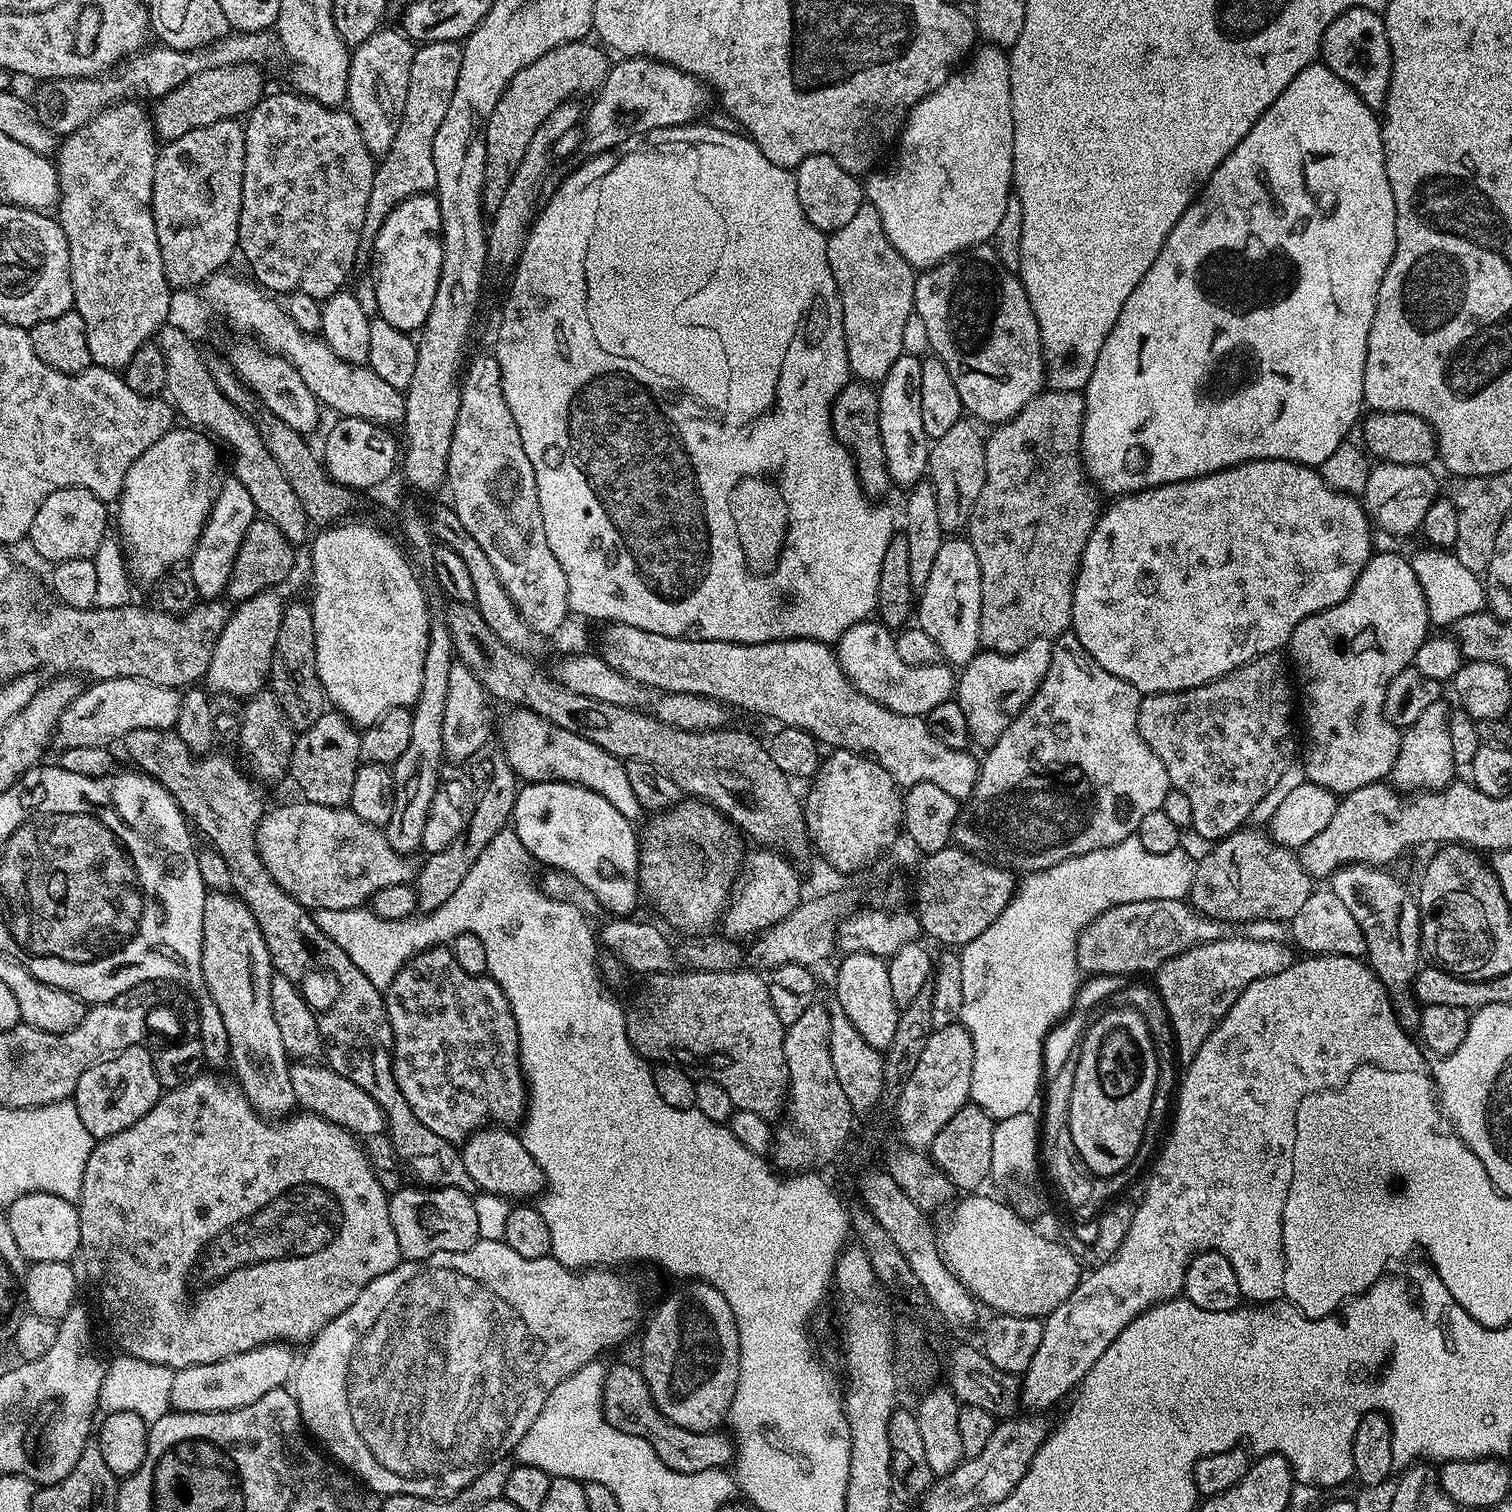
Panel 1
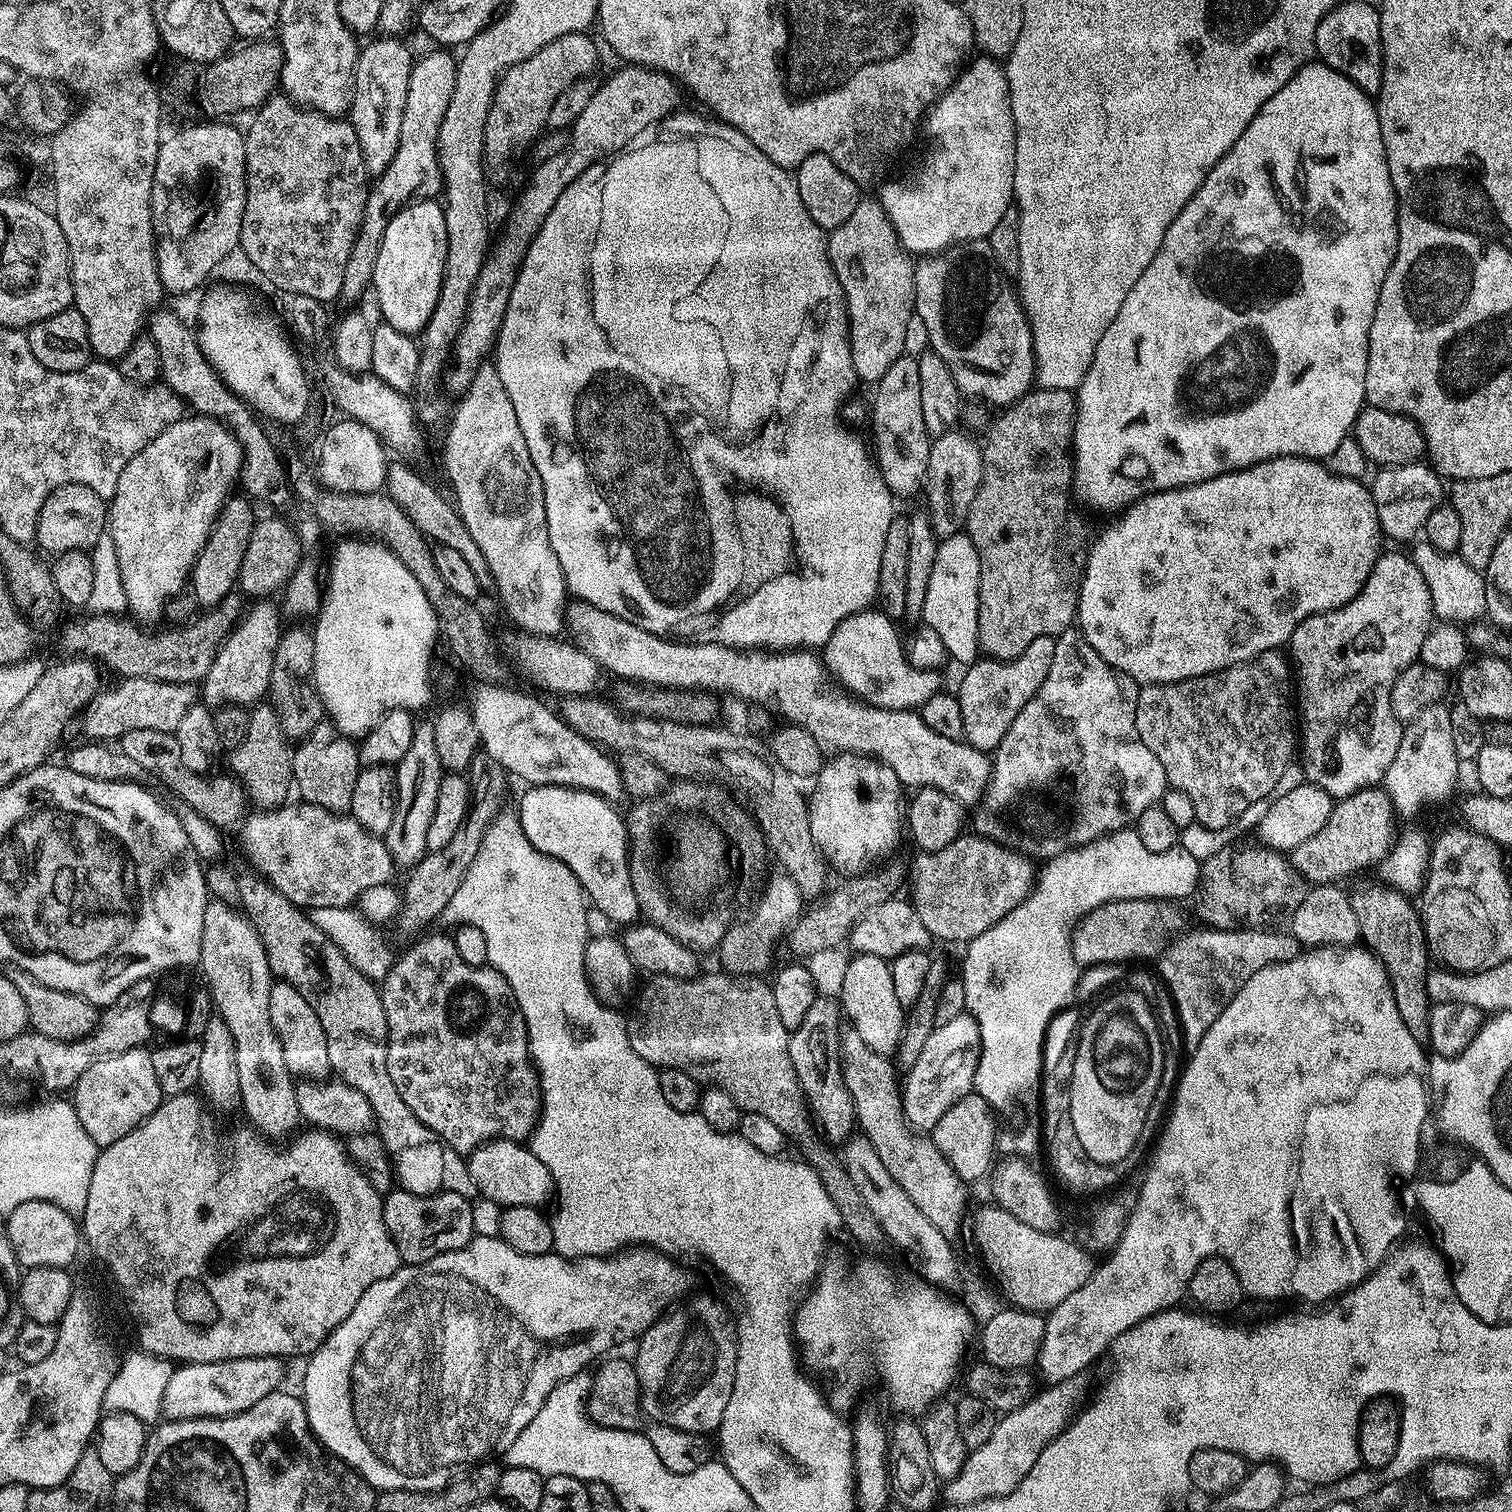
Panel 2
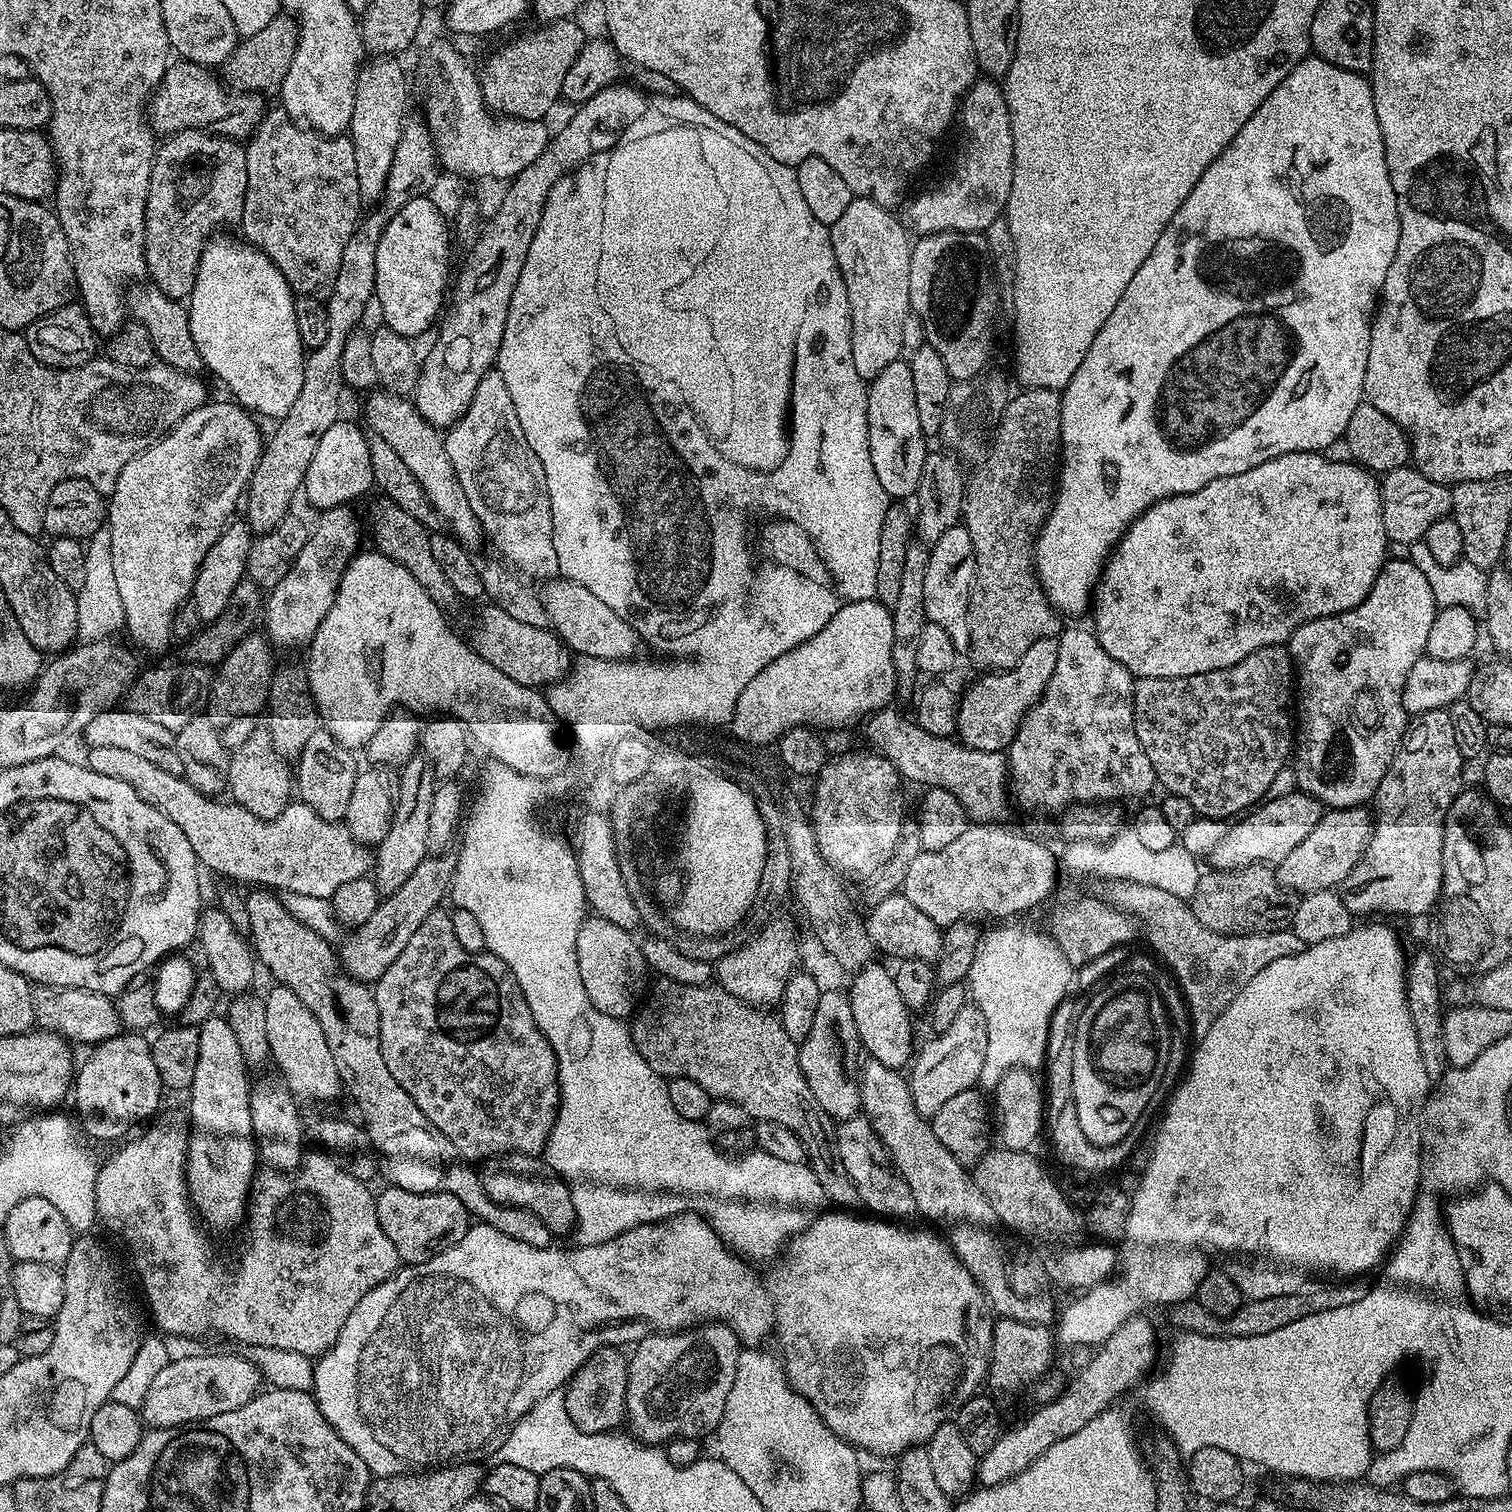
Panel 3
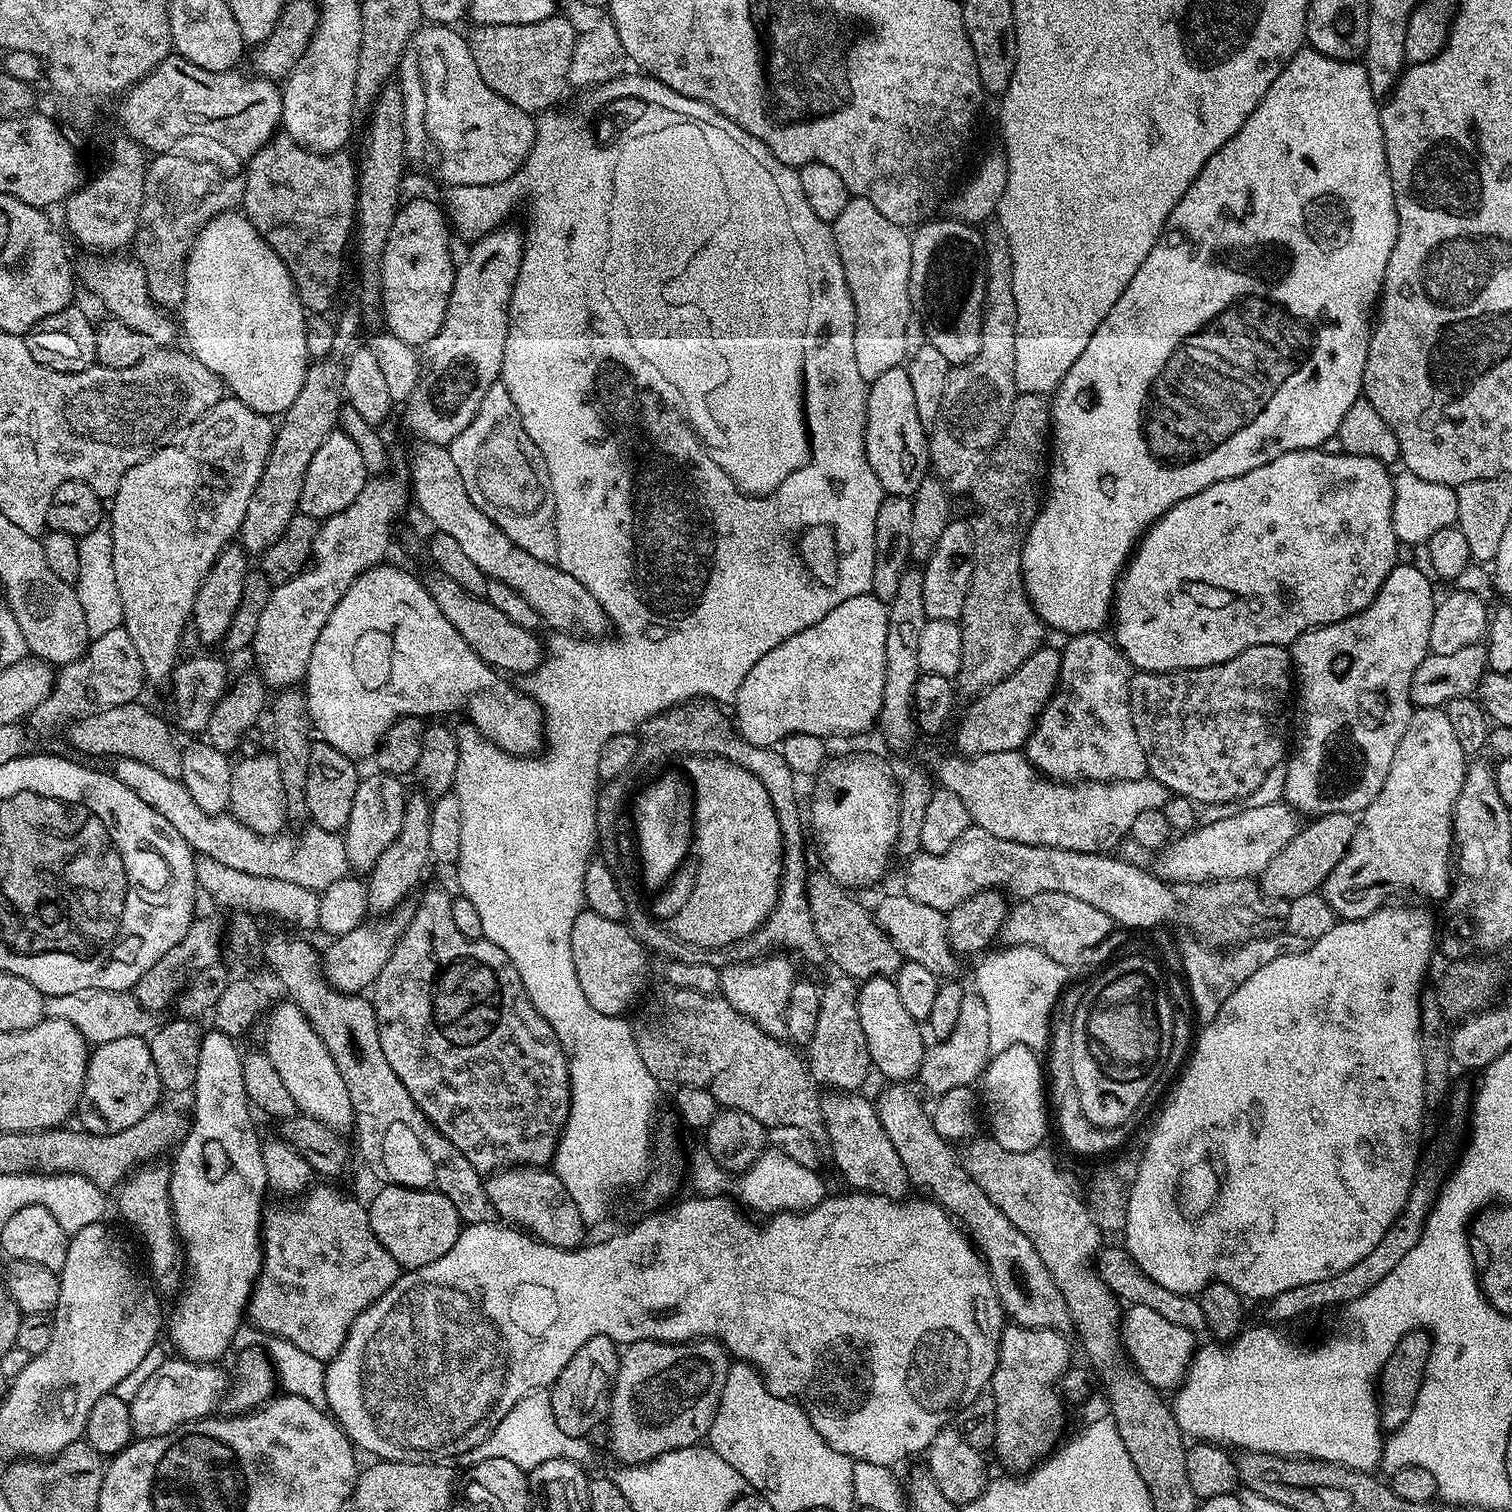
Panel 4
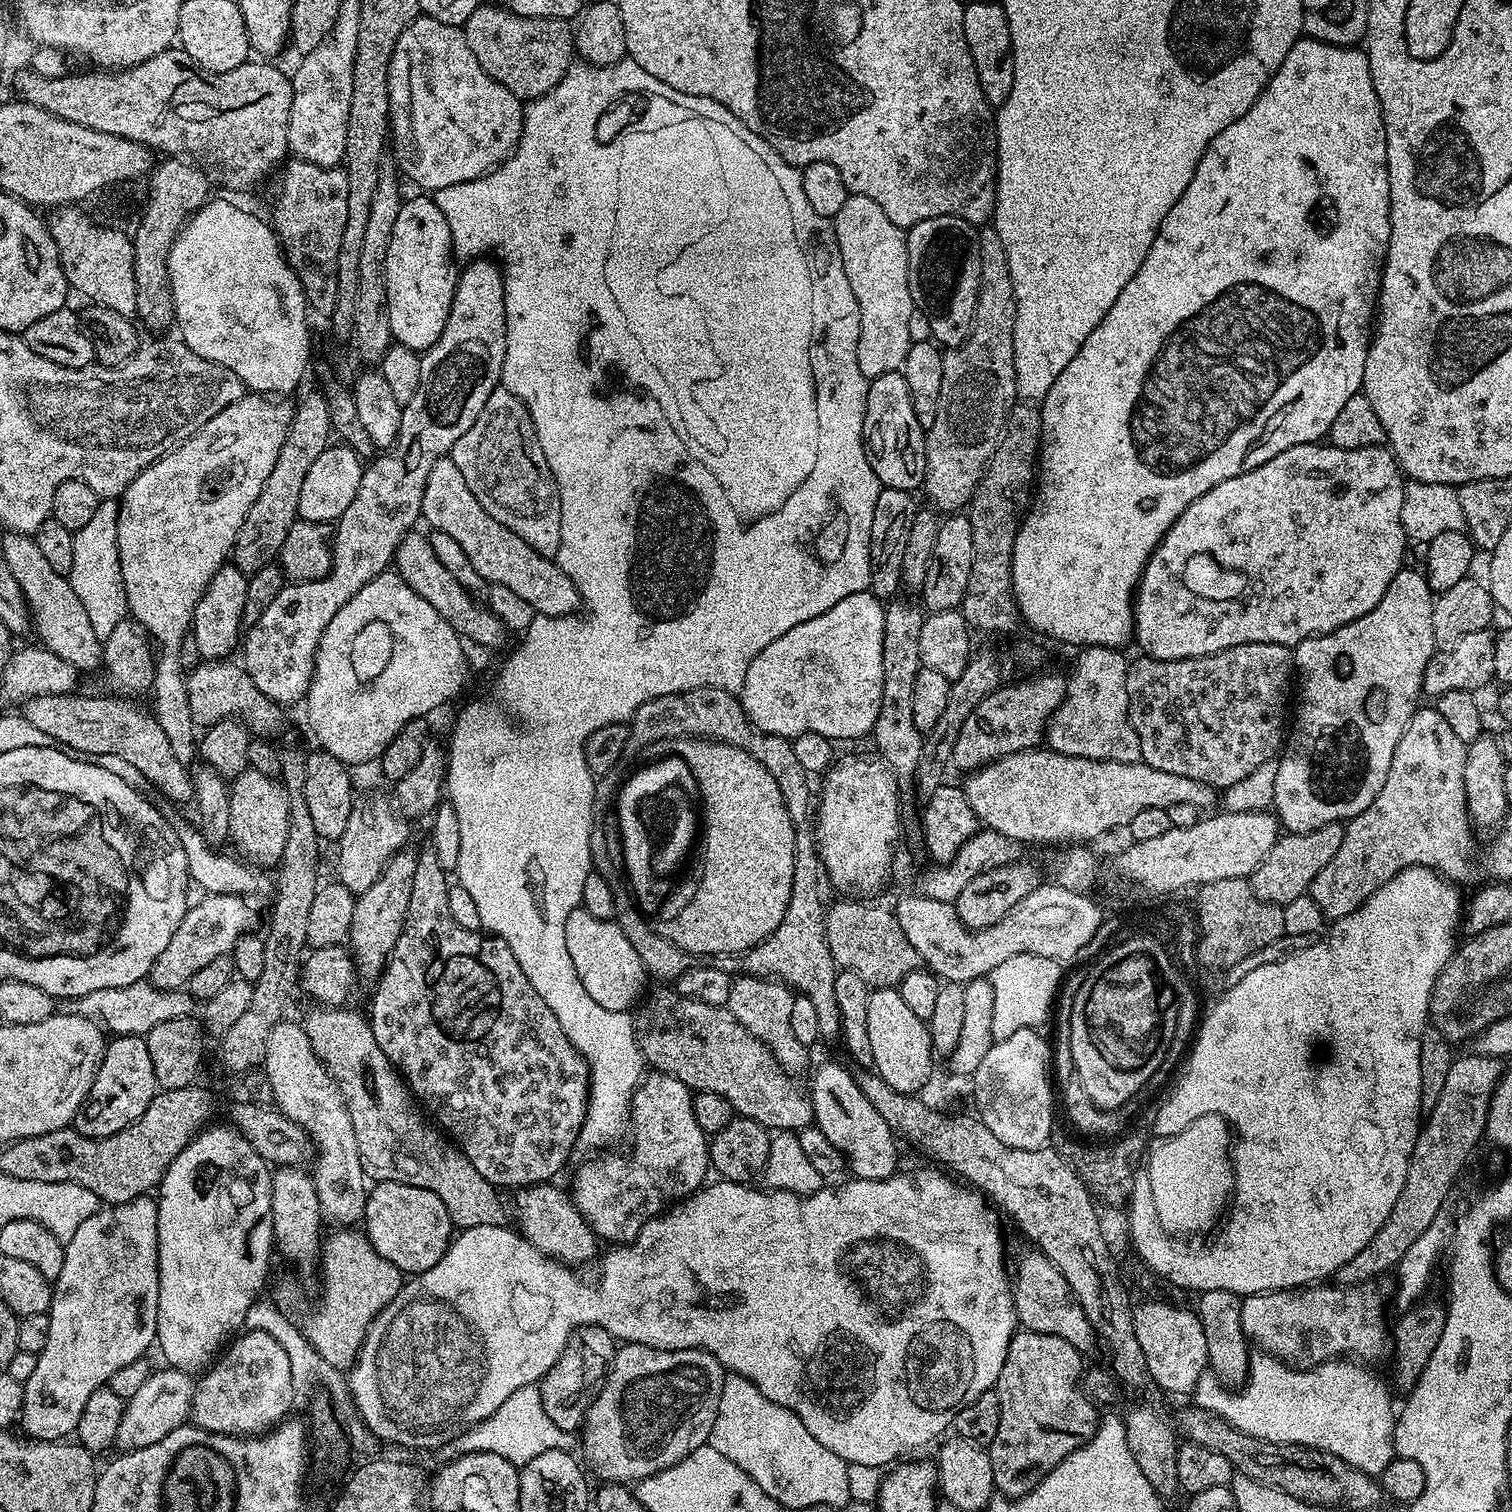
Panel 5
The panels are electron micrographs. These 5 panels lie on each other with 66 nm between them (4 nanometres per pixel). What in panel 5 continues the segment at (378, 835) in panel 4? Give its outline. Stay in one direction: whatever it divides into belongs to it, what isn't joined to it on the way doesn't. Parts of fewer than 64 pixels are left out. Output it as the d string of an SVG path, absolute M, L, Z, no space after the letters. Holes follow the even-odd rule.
M382 793L357 795L352 801L346 830L342 830L338 841L340 853L336 856L336 876L339 882L354 894L370 890L370 886L374 886L374 882L378 882L378 878L384 873L386 862L390 862L394 854L409 847L407 823L409 821L401 815L395 803L389 797L387 800Z

